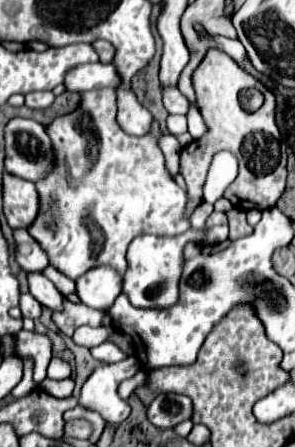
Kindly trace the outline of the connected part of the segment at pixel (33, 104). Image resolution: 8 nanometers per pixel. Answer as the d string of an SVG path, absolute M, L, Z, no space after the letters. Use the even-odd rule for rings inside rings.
M32 92L26 96L24 106L28 108L48 108L54 102L54 94L52 92Z

